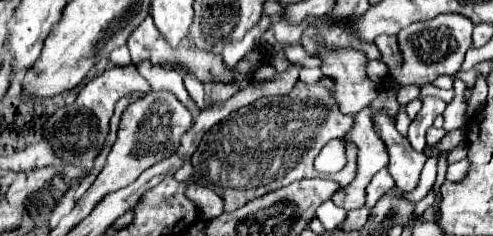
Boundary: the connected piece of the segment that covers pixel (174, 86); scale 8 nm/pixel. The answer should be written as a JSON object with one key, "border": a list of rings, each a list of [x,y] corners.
{"border":[[[140,62],[138,72],[146,78],[146,82],[150,84],[152,90],[166,90],[166,92],[172,92],[176,98],[180,98],[182,104],[188,102],[190,96],[184,88],[182,76],[176,70],[164,70],[158,66],[150,66],[148,62]]]}

